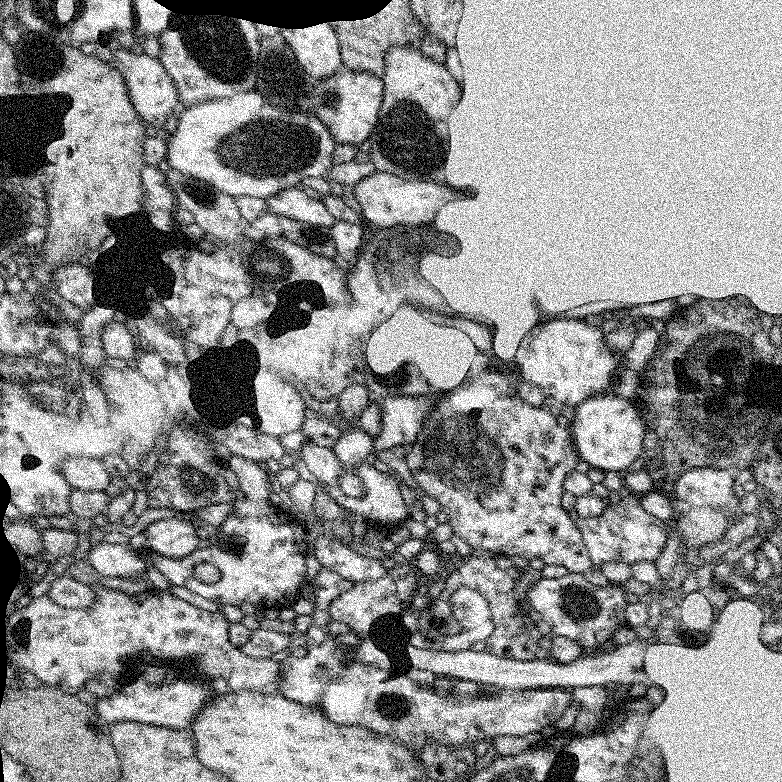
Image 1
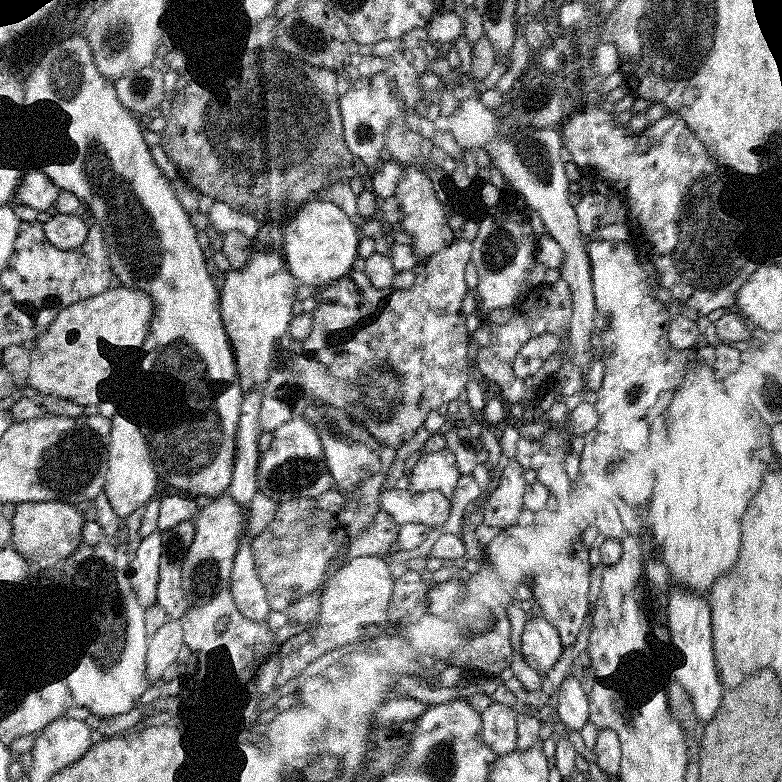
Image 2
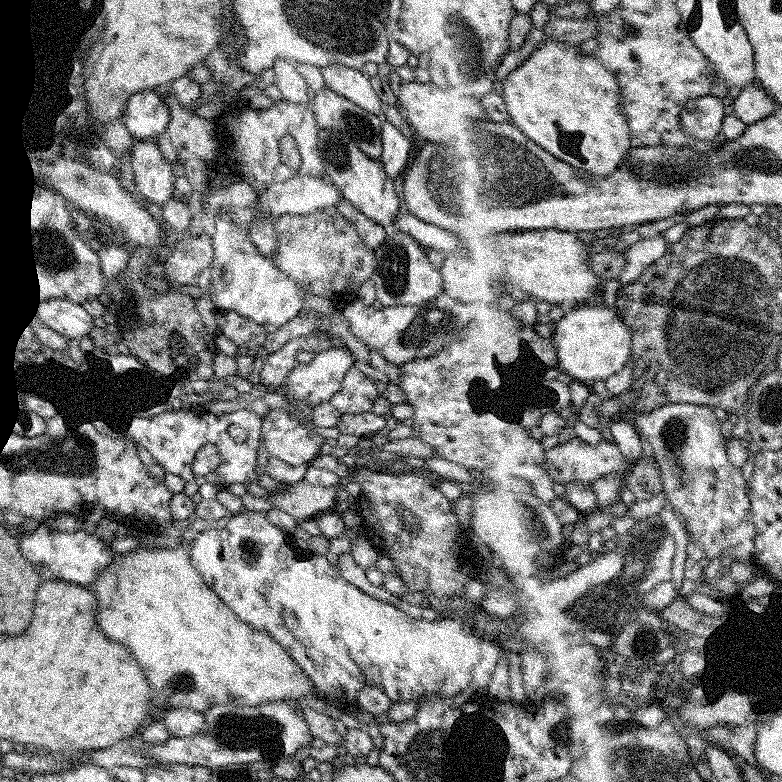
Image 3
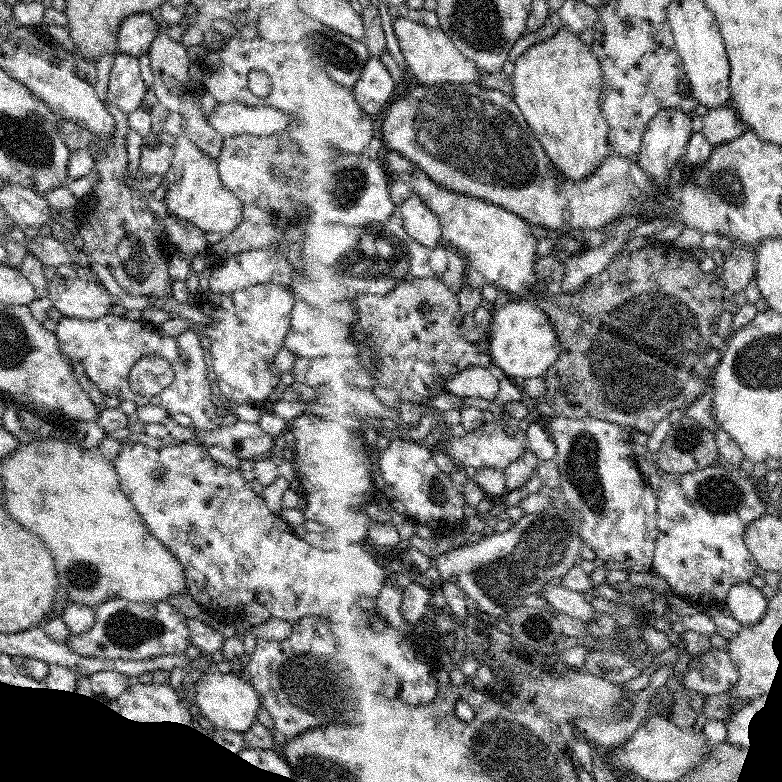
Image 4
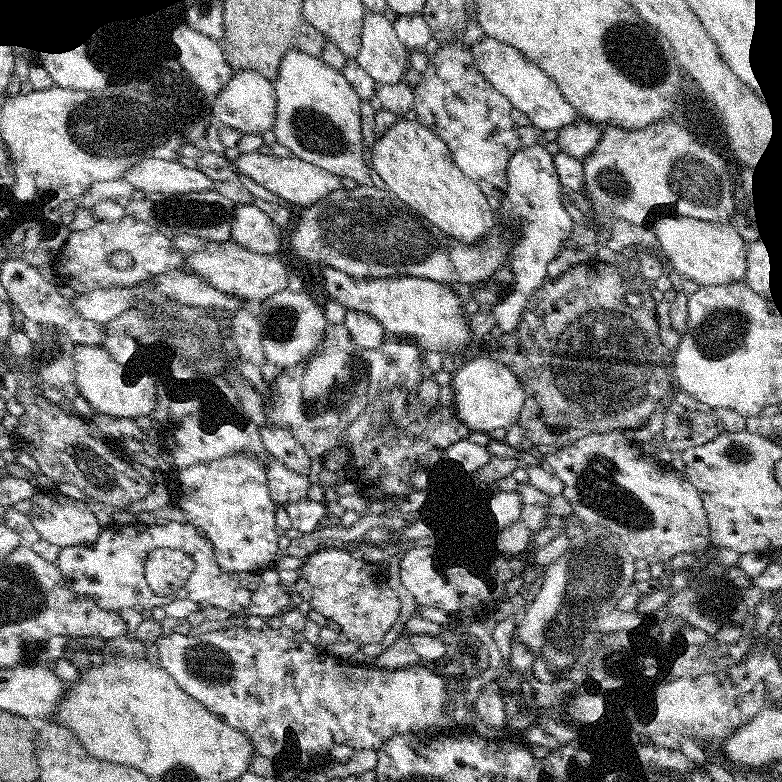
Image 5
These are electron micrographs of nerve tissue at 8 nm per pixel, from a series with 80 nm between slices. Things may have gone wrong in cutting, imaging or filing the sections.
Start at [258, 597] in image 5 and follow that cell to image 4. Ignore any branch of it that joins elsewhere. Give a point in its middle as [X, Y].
[244, 440]

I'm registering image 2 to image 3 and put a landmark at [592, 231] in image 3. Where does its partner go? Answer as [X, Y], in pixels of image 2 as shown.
[213, 284]

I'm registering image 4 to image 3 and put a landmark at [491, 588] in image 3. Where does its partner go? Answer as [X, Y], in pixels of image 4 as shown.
[390, 521]

